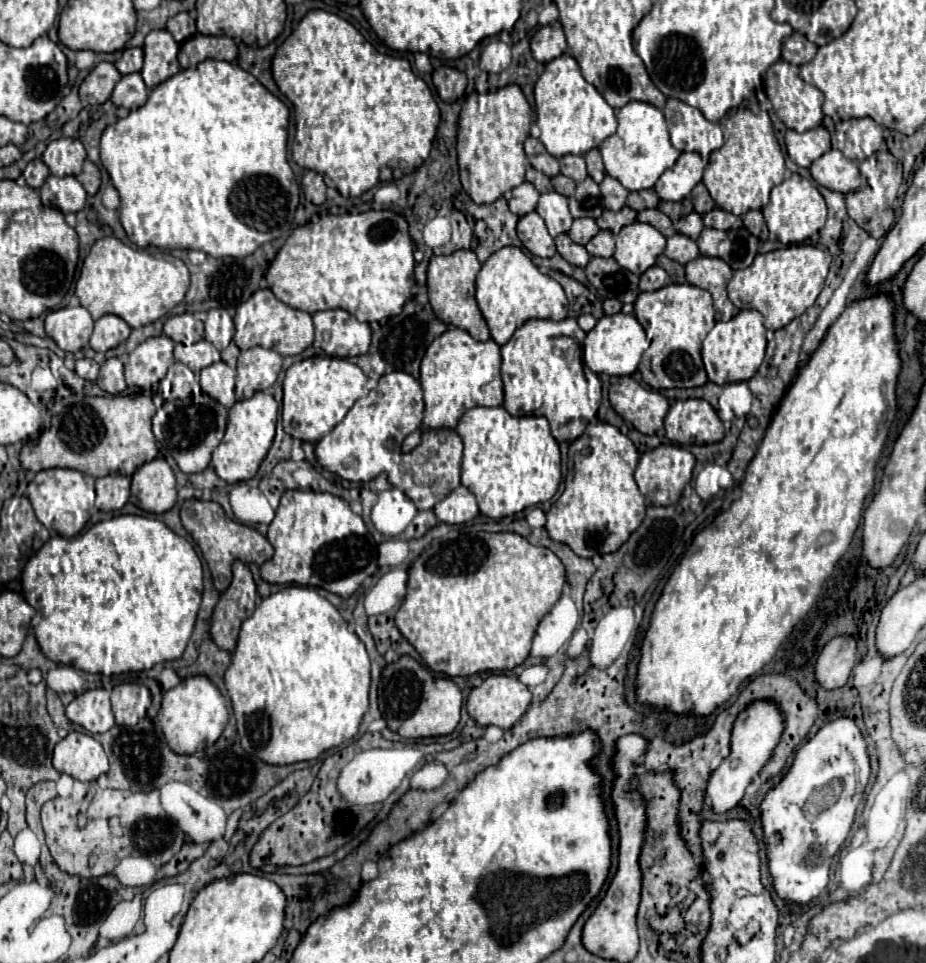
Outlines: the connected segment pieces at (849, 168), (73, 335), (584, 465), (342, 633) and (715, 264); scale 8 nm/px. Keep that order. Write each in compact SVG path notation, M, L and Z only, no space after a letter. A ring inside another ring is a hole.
M828 150L824 156L814 160L810 174L820 186L842 194L852 192L860 186L858 162L848 160L840 150Z
M82 306L52 310L46 316L46 334L64 350L78 352L88 344L88 338L94 330L94 320L90 312Z
M598 422L570 444L566 488L546 514L546 530L552 540L568 544L578 556L616 552L642 524L646 504L634 482L638 450L618 428Z
M288 586L276 594L270 594L268 598L264 598L254 614L244 620L242 630L240 630L240 638L238 638L238 646L232 654L232 662L228 666L228 672L224 674L226 680L226 690L232 698L232 710L234 710L234 718L236 718L236 726L238 726L238 736L240 736L240 744L242 748L260 758L266 764L294 764L300 760L312 760L318 758L320 754L328 752L330 748L336 748L340 744L344 744L346 740L354 738L358 734L360 722L368 710L368 690L370 690L370 658L366 654L364 642L348 630L346 620L340 616L340 612L326 600L322 598L314 588L308 586Z
M698 256L686 264L686 280L698 288L704 288L714 298L716 320L730 320L738 314L738 308L726 296L726 284L732 278L732 268L722 258Z

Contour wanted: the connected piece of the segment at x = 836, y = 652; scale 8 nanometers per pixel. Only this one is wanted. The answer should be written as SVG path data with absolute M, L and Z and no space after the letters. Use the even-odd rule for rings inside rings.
M836 636L832 638L818 662L816 662L816 678L822 688L832 690L846 684L856 662L856 638L854 636Z

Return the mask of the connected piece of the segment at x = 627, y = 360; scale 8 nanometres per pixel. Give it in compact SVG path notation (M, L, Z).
M612 314L602 316L598 324L588 332L584 340L584 362L596 374L608 376L628 376L634 374L644 350L650 346L644 328L632 314Z

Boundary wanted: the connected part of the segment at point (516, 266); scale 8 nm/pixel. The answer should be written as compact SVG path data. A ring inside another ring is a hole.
M502 248L494 252L476 278L476 300L482 316L488 322L492 338L502 346L512 334L532 318L564 320L568 316L568 298L562 286L550 276L542 274L534 262L522 252L522 248Z

